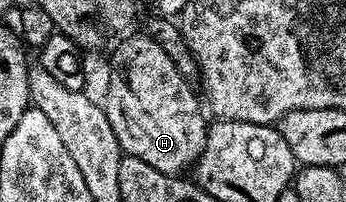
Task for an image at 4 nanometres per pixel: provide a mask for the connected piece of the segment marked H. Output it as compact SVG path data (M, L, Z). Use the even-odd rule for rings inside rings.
M139 34L119 44L110 62L102 107L112 125L112 134L116 134L116 142L120 142L125 155L140 158L140 162L148 162L148 166L156 166L156 170L169 176L185 173L198 161L206 145L208 120L204 118L206 112L199 95L197 98L189 84L172 58L168 58L160 44L151 37Z

